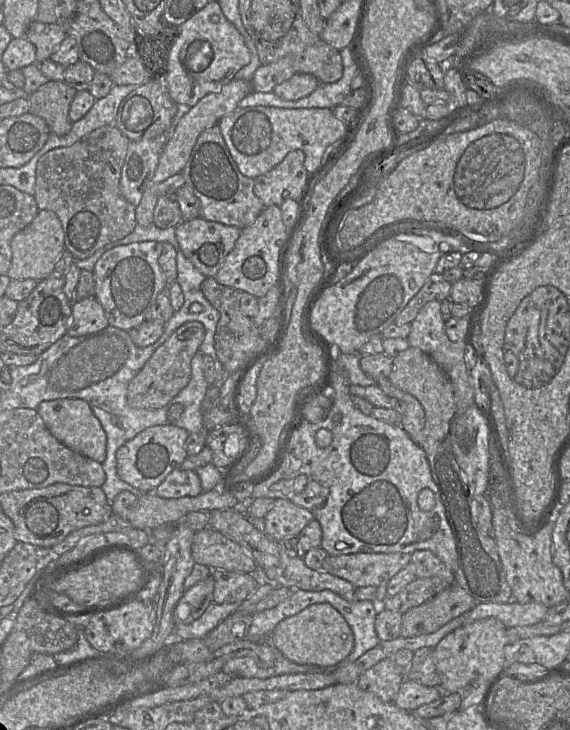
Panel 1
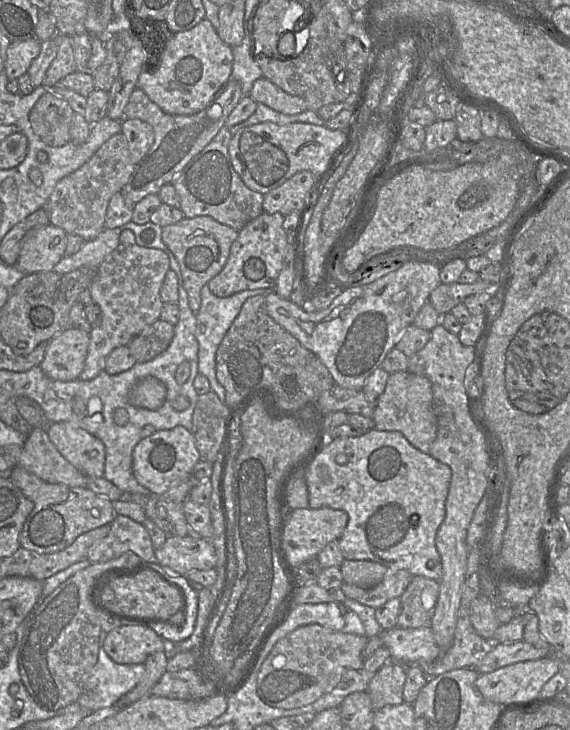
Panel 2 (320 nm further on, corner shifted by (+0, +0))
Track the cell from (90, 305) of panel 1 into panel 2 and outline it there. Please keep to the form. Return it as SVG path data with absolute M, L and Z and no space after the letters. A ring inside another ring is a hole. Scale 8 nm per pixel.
M69 327L49 341L39 366L52 380L76 380L84 369L89 343L88 333Z

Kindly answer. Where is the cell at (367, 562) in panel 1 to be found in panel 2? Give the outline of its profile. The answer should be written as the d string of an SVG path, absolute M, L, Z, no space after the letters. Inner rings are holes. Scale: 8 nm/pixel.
M388 568L383 580L372 588L343 583L341 590L349 599L378 609L393 598L400 598L409 585L412 574L405 569Z

